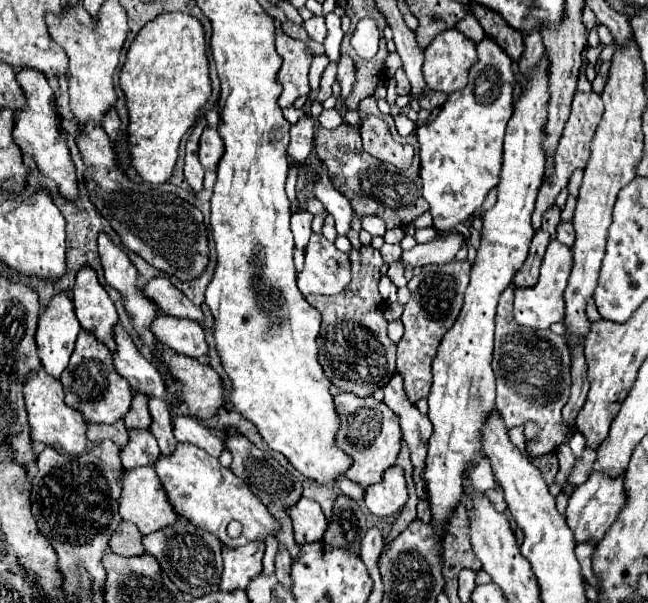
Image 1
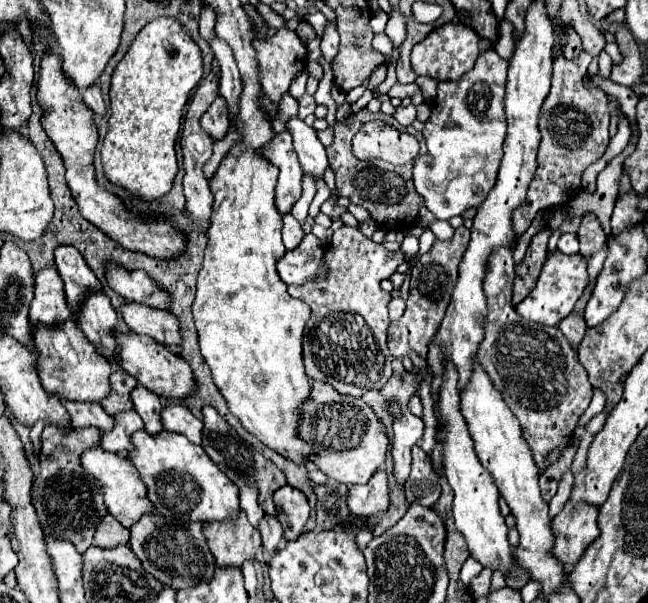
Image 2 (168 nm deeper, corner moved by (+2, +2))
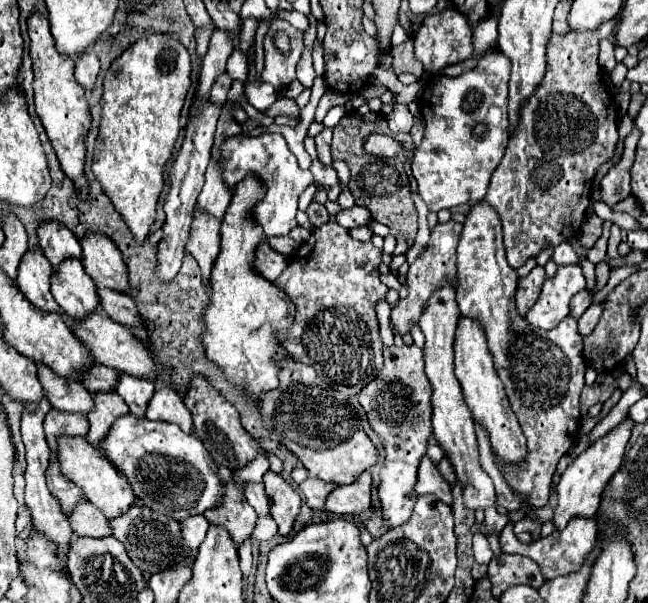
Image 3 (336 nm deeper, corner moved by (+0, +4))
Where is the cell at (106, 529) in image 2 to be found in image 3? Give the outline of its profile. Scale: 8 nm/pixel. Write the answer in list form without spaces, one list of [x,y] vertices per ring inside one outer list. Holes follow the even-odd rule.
[[[79,503],[75,507],[75,513],[71,513],[69,523],[73,527],[73,531],[81,537],[109,537],[113,535],[113,529],[109,525],[109,519],[95,509],[95,505],[91,503]]]

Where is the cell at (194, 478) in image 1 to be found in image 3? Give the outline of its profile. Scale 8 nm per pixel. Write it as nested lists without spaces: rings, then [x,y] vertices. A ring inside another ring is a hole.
[[[161,389],[149,401],[147,419],[137,419],[131,415],[119,417],[119,421],[115,421],[109,437],[103,439],[99,449],[103,449],[113,461],[113,465],[127,475],[135,495],[149,509],[183,521],[191,515],[199,515],[207,509],[219,507],[225,495],[225,483],[217,473],[217,463],[203,447],[199,437],[191,431],[193,415],[183,405],[183,395],[173,389]]]

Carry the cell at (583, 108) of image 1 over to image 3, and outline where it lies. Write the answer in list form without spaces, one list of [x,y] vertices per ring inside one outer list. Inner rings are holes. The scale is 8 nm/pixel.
[[[611,19],[593,31],[569,31],[565,37],[551,35],[547,45],[547,73],[539,89],[523,105],[519,137],[515,137],[515,145],[507,147],[505,157],[491,177],[491,189],[485,201],[501,217],[507,261],[515,269],[529,257],[535,257],[545,243],[559,245],[563,239],[571,241],[579,255],[587,255],[579,245],[587,197],[591,197],[595,171],[613,157],[619,139],[615,99],[605,87],[597,63],[599,41],[611,37],[615,27],[617,19]]]

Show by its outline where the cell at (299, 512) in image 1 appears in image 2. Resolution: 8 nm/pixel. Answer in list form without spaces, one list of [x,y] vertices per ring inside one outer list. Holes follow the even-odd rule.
[[[289,485],[281,487],[273,495],[275,507],[277,507],[277,519],[283,525],[283,537],[287,541],[297,539],[303,533],[303,527],[309,517],[309,503],[307,497]]]

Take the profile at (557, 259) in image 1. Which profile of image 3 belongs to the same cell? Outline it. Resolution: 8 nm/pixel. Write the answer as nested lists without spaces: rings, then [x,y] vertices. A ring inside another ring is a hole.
[[[561,265],[555,277],[547,277],[537,303],[527,311],[527,321],[541,329],[557,327],[569,315],[569,301],[587,287],[581,265]]]

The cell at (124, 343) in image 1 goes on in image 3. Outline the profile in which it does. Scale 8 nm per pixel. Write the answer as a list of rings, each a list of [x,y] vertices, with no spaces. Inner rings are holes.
[[[63,261],[63,271],[53,273],[51,293],[71,321],[83,321],[99,309],[97,287],[85,273],[81,261]]]

